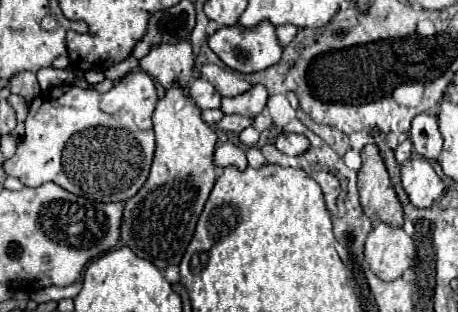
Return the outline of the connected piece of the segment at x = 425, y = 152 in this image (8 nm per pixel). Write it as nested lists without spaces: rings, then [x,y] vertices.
[[[418,114],[410,128],[410,140],[420,156],[426,160],[436,160],[442,152],[442,136],[438,130],[438,118],[432,114]]]

